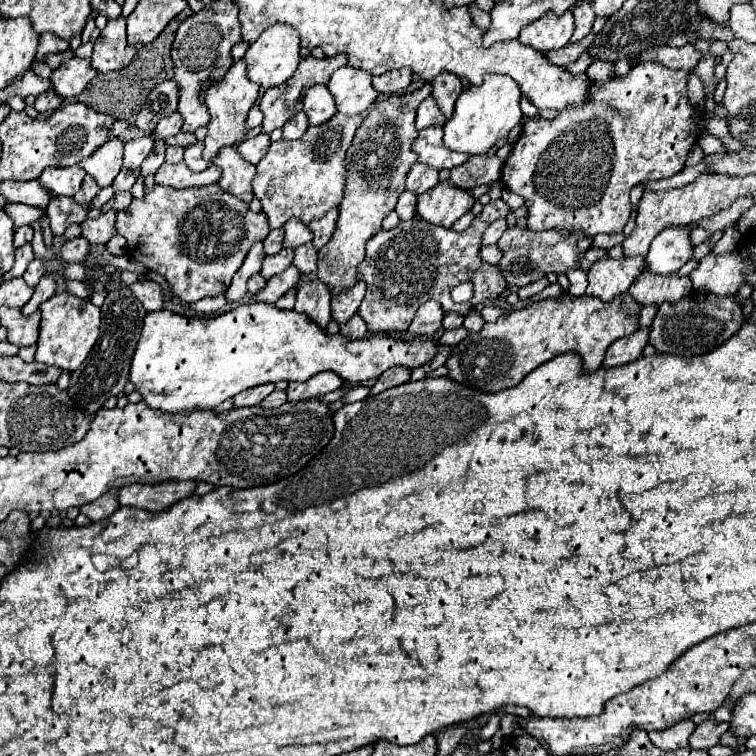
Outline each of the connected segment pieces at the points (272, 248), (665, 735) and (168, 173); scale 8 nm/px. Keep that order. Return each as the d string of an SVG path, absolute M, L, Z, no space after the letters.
M283 228L271 230L269 236L265 238L265 254L269 254L269 256L277 254L283 248L283 238L285 238L285 230Z
M687 718L687 720L681 720L681 722L677 722L675 726L671 726L667 730L649 732L649 738L661 750L679 750L679 748L687 746L689 736L691 736L693 730L695 730L695 724Z
M183 162L179 164L163 164L157 174L155 182L161 186L171 186L171 188L199 188L199 186L209 186L219 182L221 178L221 168L211 164L203 172L191 172Z

